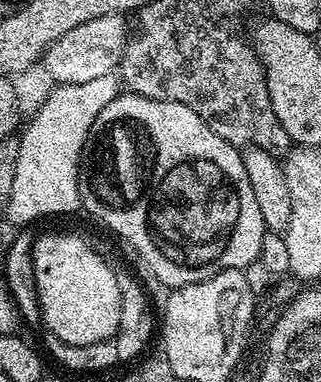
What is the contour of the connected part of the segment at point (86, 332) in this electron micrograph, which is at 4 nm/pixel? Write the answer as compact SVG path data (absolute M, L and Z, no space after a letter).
M46 233L34 239L34 270L36 287L42 308L42 325L56 339L73 345L91 345L109 341L120 327L120 287L116 283L114 265L106 262L86 241L70 233Z

